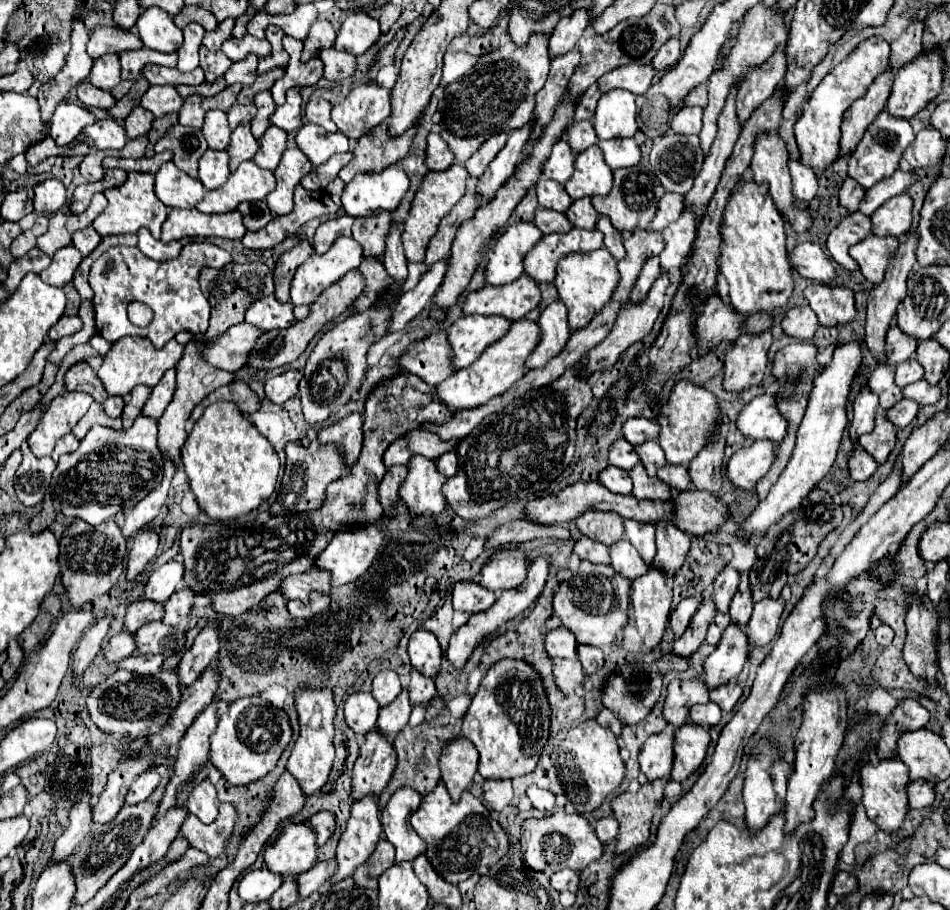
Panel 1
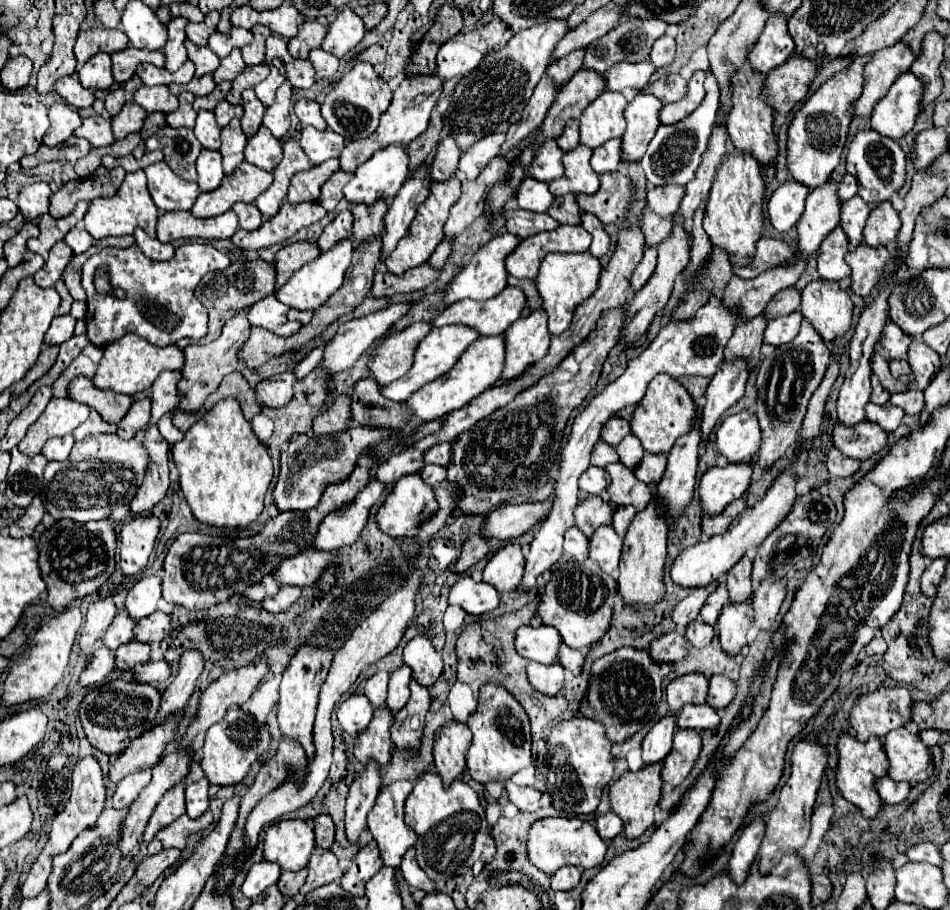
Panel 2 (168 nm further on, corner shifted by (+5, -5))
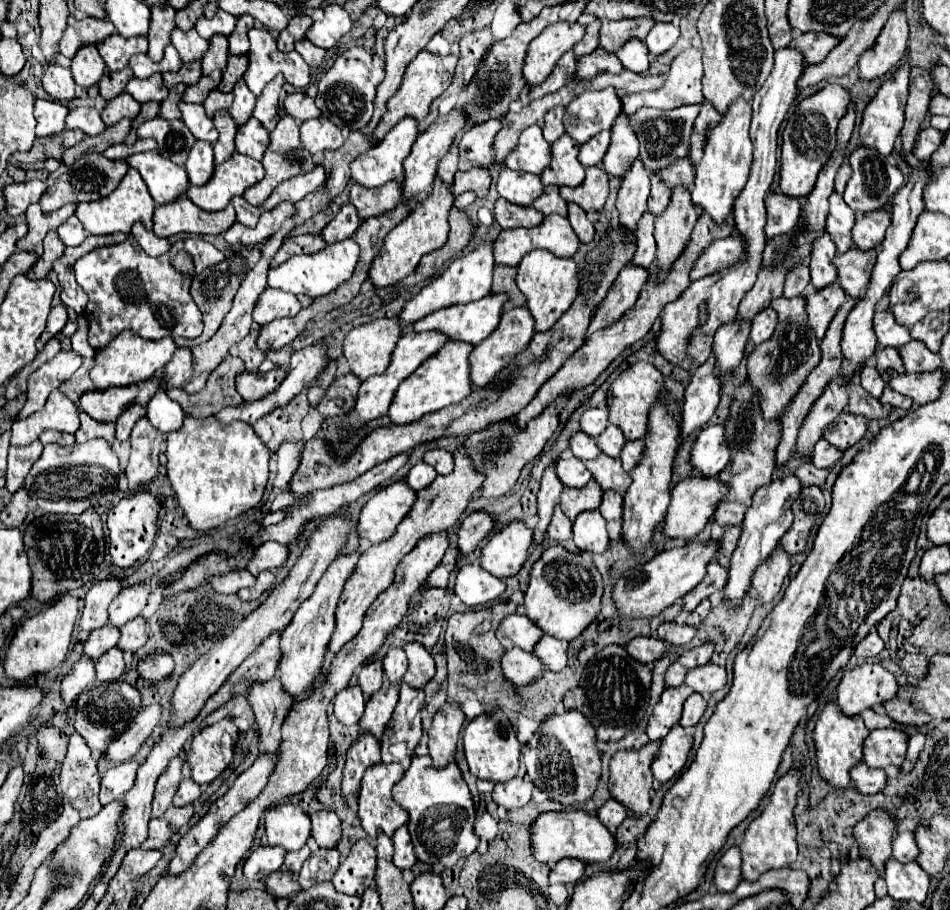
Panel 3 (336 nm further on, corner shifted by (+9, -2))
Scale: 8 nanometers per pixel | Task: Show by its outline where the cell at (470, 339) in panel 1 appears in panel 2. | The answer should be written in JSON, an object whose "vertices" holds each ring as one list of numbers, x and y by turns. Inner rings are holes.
{"vertices":[[447,325,441,329,431,329,427,333,427,337,423,337,415,349,413,355,413,365,409,369,409,373,403,379,397,379,395,383,383,385,381,387,381,395,385,399,391,399,395,403,401,403,407,399,407,395,415,393,419,387,423,387,423,383,429,383,431,379,437,379,439,375,445,375,455,361,459,359,459,355,471,345,471,341,475,341,479,335,475,335,475,331,471,331,469,327,459,327,459,325]]}

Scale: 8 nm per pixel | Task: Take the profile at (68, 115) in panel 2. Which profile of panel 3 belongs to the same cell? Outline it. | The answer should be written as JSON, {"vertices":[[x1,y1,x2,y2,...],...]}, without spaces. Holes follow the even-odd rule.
{"vertices":[[37,100,35,118,37,118,37,138,47,138,65,130,65,118,69,108,55,100]]}

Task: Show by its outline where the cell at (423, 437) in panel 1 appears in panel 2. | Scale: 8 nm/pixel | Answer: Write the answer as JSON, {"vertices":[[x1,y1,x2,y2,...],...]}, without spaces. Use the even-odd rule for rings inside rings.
{"vertices":[[449,443,435,445,425,455,425,463,435,463,435,465,443,465,443,467,449,465,449,459,451,459,451,445]]}

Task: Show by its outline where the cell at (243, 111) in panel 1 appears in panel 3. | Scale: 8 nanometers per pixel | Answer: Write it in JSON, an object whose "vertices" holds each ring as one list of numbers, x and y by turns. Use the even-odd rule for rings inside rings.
{"vertices":[[211,90,209,96,207,96,207,100,203,102,205,112,207,112,209,118,213,118,213,114,215,114,217,110,225,110,225,108,229,108,231,104,233,104,233,94,223,94,223,92,219,92,219,90]]}

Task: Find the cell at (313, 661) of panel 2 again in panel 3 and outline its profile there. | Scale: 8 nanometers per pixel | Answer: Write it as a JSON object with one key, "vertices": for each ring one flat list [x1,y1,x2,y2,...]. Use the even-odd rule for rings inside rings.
{"vertices":[[353,552,349,556,339,556,331,562,327,572,323,574,323,580,319,580,315,592,309,600,305,600,299,610,295,612,291,624,281,632,281,660,279,660,279,680,283,684,283,690,295,698,305,694,313,688,319,670,323,668,323,660,327,656,327,644,331,644,331,632,335,632,335,608,337,600,341,596,343,584,349,578,349,574,355,570,355,564,359,560,359,552]]}

